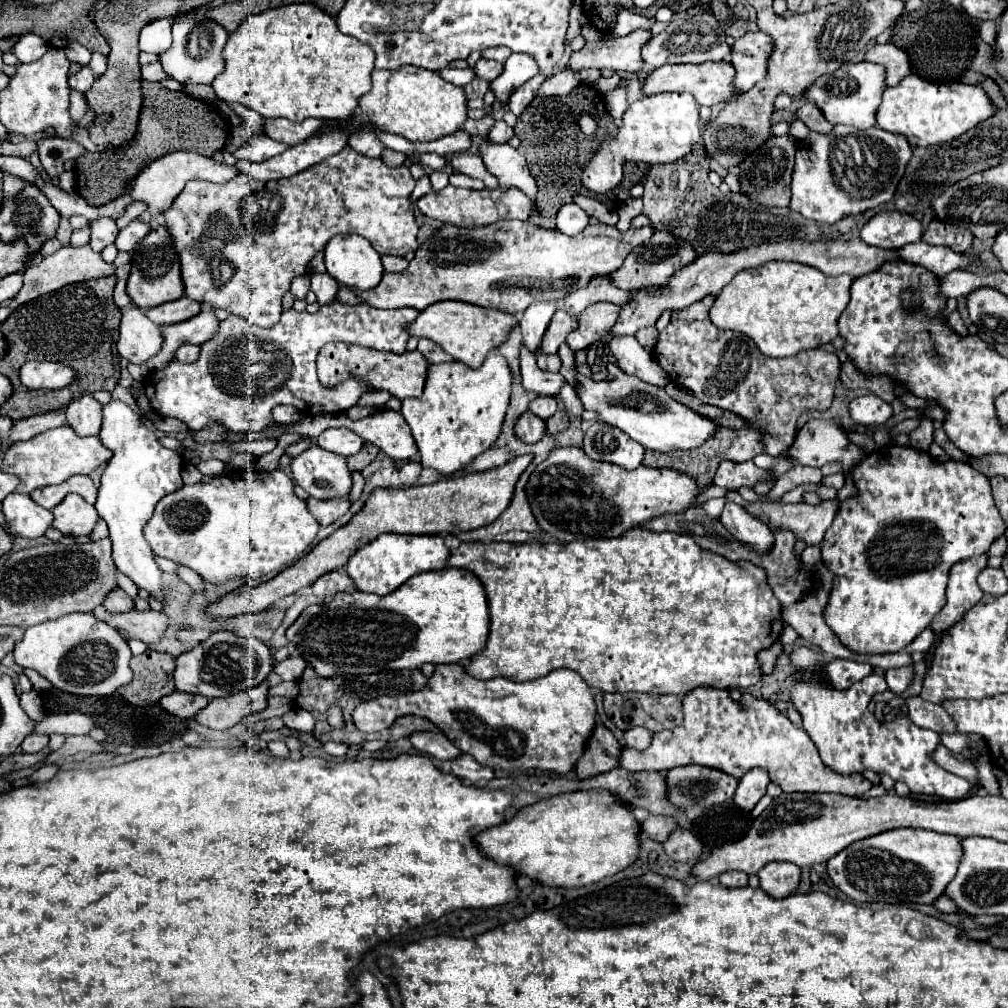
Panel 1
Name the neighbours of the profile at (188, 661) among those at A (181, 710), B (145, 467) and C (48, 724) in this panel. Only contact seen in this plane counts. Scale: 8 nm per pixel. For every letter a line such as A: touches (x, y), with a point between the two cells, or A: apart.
A: touches (182, 691)
B: apart
C: apart

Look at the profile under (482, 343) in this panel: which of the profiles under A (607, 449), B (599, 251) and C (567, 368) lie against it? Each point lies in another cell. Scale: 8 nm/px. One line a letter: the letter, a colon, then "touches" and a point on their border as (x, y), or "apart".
A: apart
B: touches (471, 304)
C: apart

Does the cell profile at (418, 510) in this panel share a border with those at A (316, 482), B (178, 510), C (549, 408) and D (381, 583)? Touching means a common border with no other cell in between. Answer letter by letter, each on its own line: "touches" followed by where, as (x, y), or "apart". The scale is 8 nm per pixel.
A: apart
B: touches (290, 564)
C: apart
D: touches (382, 534)

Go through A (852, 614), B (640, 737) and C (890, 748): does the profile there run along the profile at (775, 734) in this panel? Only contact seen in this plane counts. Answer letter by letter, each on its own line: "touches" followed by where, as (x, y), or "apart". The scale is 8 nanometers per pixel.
A: apart
B: touches (641, 749)
C: touches (821, 757)

